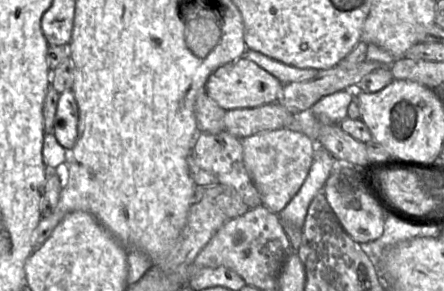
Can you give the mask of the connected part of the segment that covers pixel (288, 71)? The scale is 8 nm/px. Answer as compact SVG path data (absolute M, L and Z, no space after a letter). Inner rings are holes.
M250 49L246 50L243 57L255 62L261 68L276 77L282 84L306 80L319 72L319 70L313 68L297 68L290 66Z

